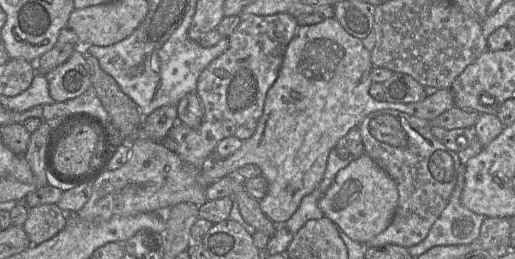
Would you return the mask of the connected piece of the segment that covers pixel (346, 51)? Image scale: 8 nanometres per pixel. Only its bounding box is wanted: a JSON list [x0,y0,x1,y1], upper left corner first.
[202,17,454,225]

